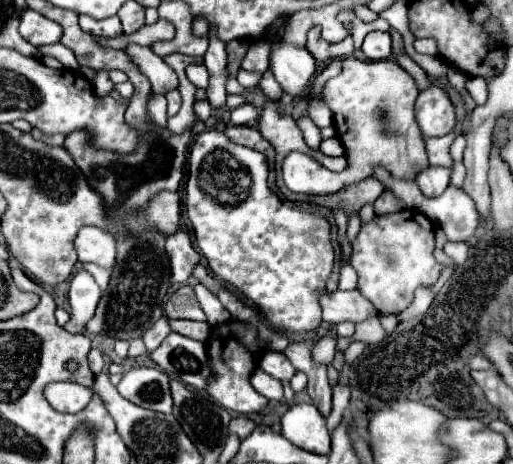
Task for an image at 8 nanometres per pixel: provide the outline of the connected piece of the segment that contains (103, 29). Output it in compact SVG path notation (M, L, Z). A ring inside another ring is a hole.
M79 16L79 26L93 36L119 36L123 34L121 22L117 16L105 18L105 20L95 20L91 16Z

